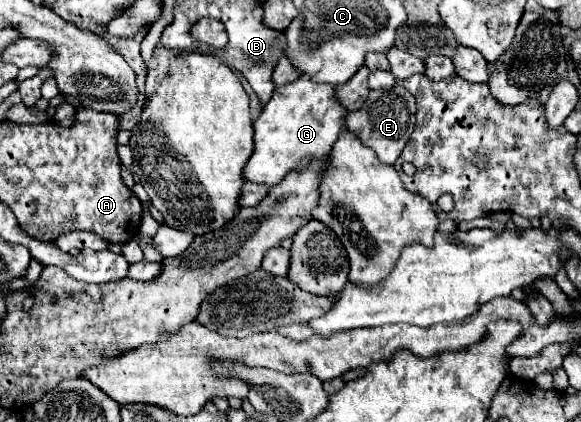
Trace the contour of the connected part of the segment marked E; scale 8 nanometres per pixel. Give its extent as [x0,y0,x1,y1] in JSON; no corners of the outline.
[347,82,415,164]

